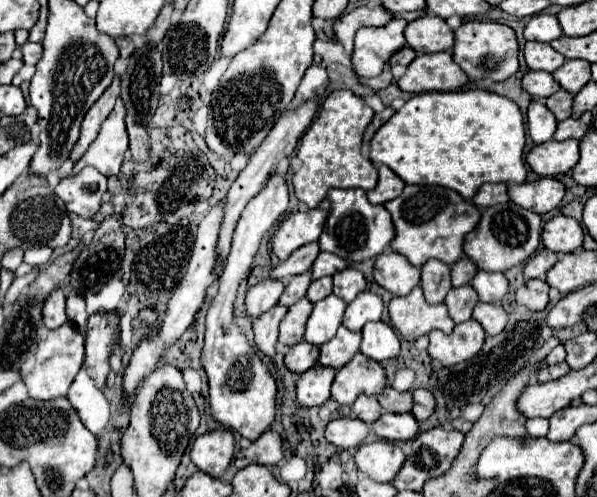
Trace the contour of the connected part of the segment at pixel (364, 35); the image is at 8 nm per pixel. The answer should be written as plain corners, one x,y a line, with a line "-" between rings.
393,18
389,24
381,28
359,28
355,36
355,50
351,56
353,68
357,76
361,78
373,78
379,76
385,62
405,46
403,30
407,26
407,20

